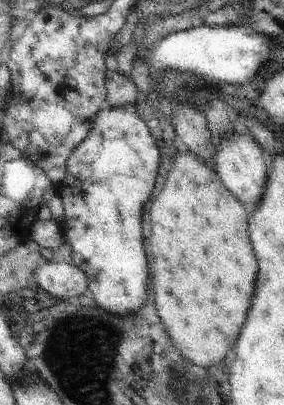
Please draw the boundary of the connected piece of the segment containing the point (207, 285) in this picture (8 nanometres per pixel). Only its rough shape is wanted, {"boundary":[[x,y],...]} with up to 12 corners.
{"boundary":[[177,156],[150,208],[159,314],[197,364],[259,278],[248,206]]}

